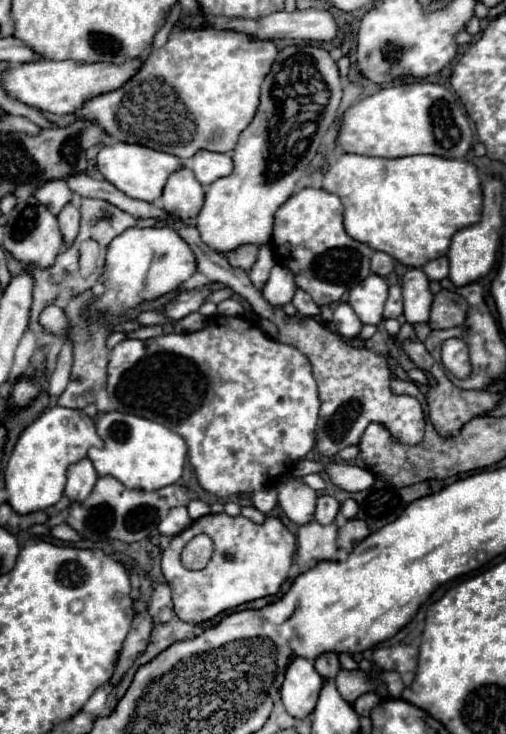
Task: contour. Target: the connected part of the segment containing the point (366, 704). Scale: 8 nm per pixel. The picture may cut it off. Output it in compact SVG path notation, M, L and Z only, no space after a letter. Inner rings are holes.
M367 692L363 694L361 698L357 698L357 702L353 702L353 710L359 714L359 716L369 716L371 708L377 706L381 702L381 698L375 694L375 692Z

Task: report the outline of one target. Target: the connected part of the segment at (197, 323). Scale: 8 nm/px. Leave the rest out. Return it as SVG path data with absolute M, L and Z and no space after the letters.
M193 312L175 326L175 332L195 332L195 330L201 330L203 326L205 326L205 316L201 316L199 312Z

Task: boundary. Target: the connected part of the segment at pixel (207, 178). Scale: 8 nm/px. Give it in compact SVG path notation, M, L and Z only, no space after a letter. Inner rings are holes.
M199 150L191 160L189 160L191 170L195 172L195 178L207 186L213 184L217 178L227 176L233 170L233 160L231 154L217 154L217 152L209 152L209 150Z

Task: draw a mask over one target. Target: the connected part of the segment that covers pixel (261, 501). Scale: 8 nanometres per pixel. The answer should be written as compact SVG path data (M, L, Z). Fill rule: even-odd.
M263 488L261 492L253 492L251 500L253 500L255 508L267 516L277 506L277 490L275 488Z

